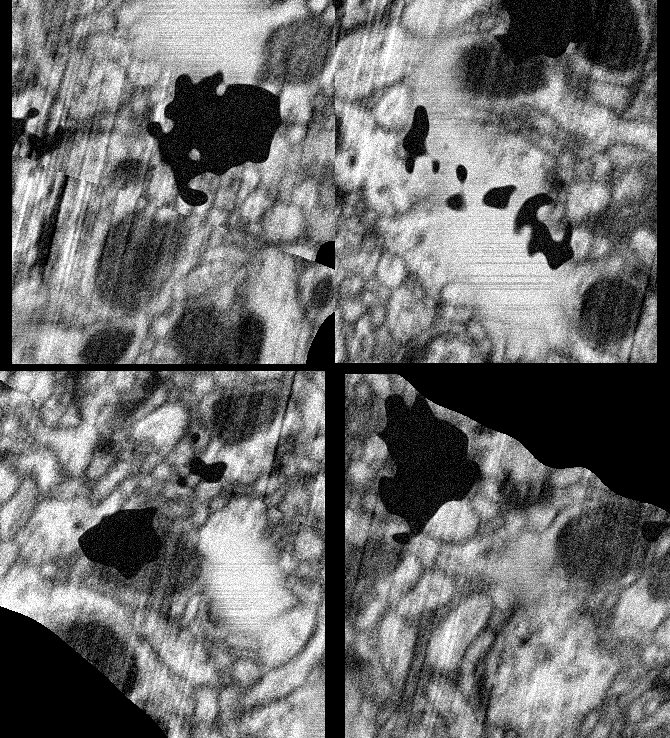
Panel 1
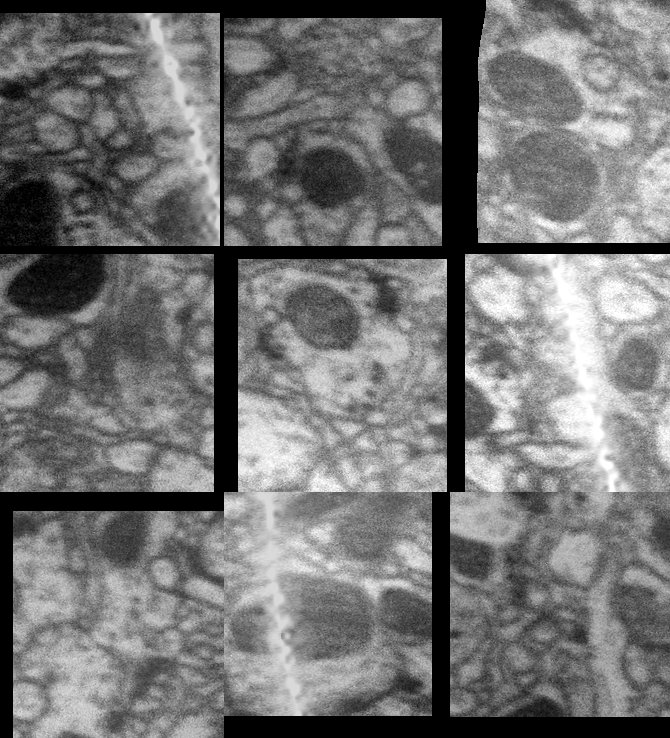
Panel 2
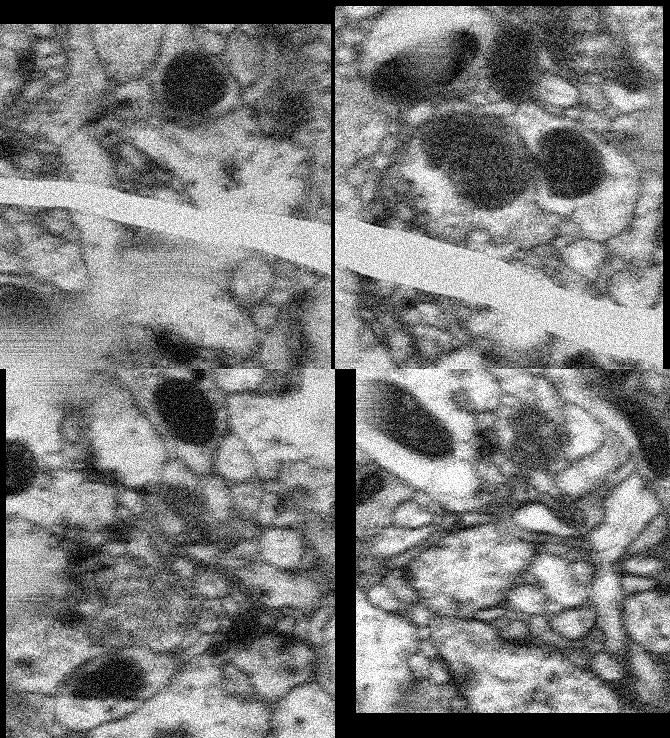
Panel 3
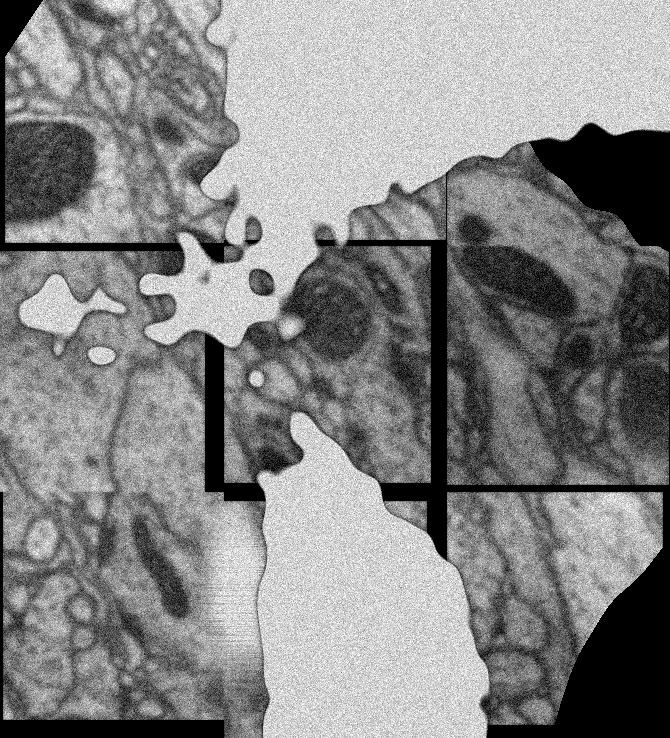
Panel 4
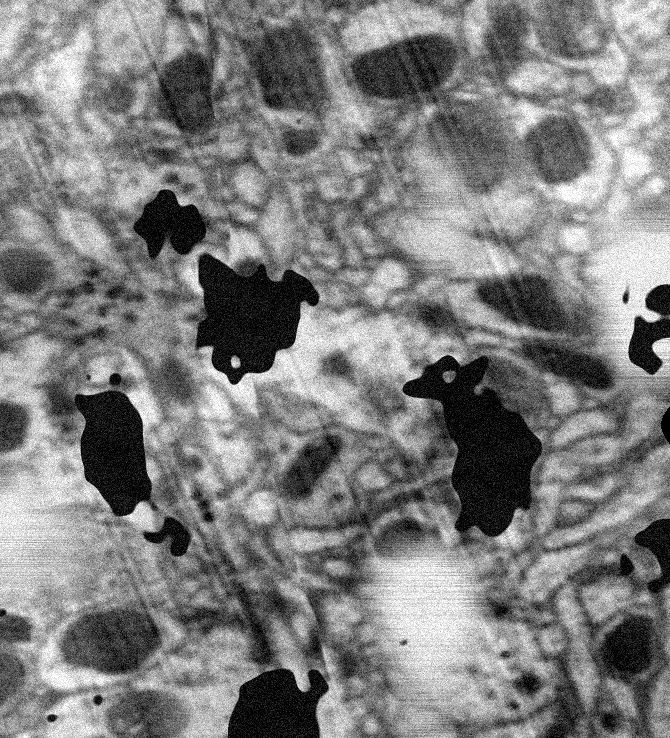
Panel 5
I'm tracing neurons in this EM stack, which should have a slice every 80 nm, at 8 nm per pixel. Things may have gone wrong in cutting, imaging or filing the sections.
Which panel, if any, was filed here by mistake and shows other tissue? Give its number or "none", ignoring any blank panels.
4

